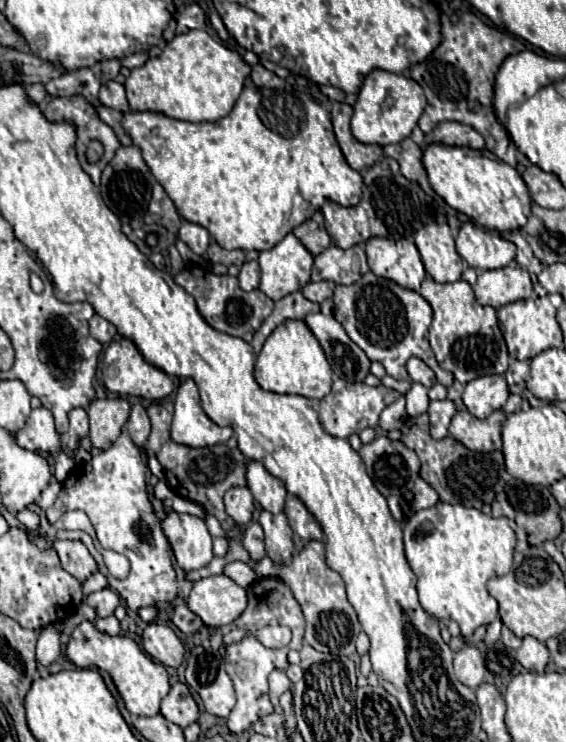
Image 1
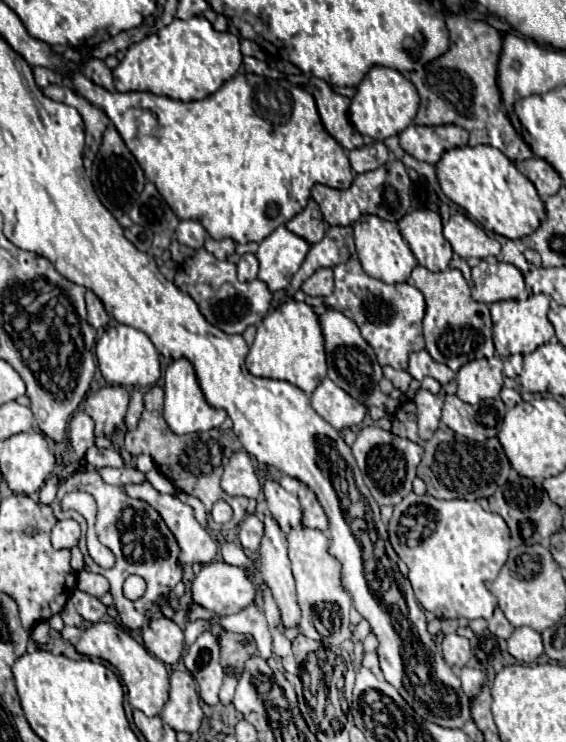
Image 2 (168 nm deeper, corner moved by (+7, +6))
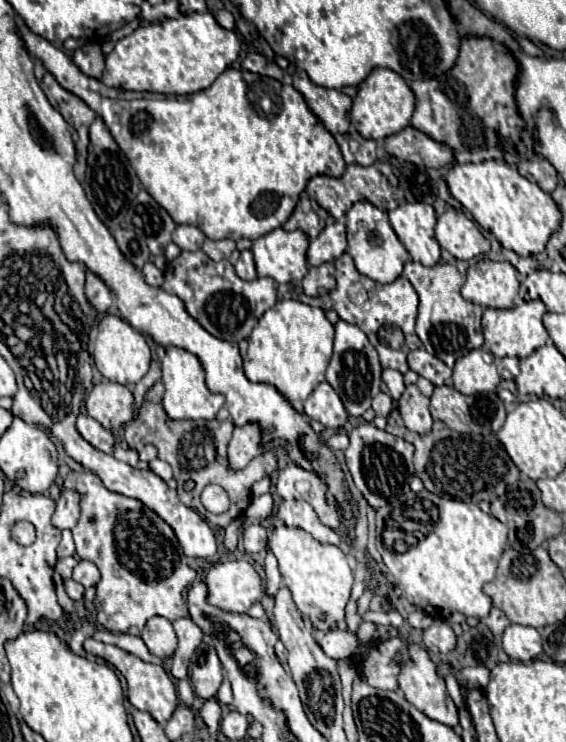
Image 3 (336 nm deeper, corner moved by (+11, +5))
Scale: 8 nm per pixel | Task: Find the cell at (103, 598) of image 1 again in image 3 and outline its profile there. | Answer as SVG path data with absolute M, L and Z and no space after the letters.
M78 561L78 565L74 567L74 575L72 579L76 583L82 583L84 587L96 587L96 583L100 581L100 571L94 563L90 561Z

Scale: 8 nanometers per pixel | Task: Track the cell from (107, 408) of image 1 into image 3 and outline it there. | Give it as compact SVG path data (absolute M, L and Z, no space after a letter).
M102 381L94 385L90 395L86 397L86 411L104 429L114 431L132 421L132 401L134 397L128 387L112 381Z

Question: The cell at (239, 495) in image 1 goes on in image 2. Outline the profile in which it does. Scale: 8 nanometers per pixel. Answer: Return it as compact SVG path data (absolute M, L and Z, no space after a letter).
M242 448L230 456L230 462L224 468L222 488L232 496L246 496L258 498L262 484L254 474L254 464L250 454Z

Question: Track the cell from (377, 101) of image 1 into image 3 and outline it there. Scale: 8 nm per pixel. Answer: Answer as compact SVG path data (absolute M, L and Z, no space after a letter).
M372 69L372 73L358 85L358 95L352 103L350 123L366 139L386 139L408 127L414 111L414 93L406 81L392 69Z

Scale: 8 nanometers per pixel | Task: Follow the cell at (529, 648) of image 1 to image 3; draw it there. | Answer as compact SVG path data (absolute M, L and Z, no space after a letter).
M508 625L504 631L504 651L514 661L530 661L542 653L540 633L526 625Z

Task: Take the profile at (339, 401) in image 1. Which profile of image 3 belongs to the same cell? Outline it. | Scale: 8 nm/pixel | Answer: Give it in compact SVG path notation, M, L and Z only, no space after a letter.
M322 381L304 401L304 413L330 429L340 429L348 421L348 413L338 393L326 381Z

